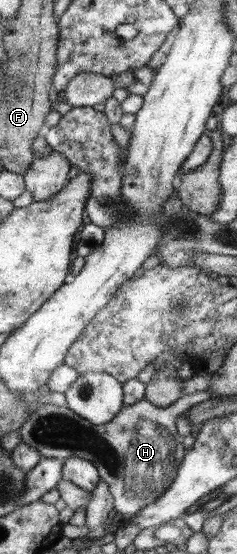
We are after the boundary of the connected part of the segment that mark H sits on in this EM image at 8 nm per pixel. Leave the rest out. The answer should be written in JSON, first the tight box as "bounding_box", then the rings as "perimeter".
{"bounding_box":[20,388,212,517],"perimeter":[[[208,388],[196,394],[183,394],[171,406],[156,407],[148,400],[124,406],[112,421],[94,424],[72,412],[68,406],[48,403],[36,409],[20,429],[21,442],[38,450],[42,457],[54,458],[64,463],[68,458],[82,458],[94,464],[102,481],[106,481],[114,497],[113,506],[126,517],[132,517],[142,507],[148,506],[173,484],[174,477],[187,452],[183,436],[176,430],[176,420],[181,414],[206,400],[212,399]]]}

